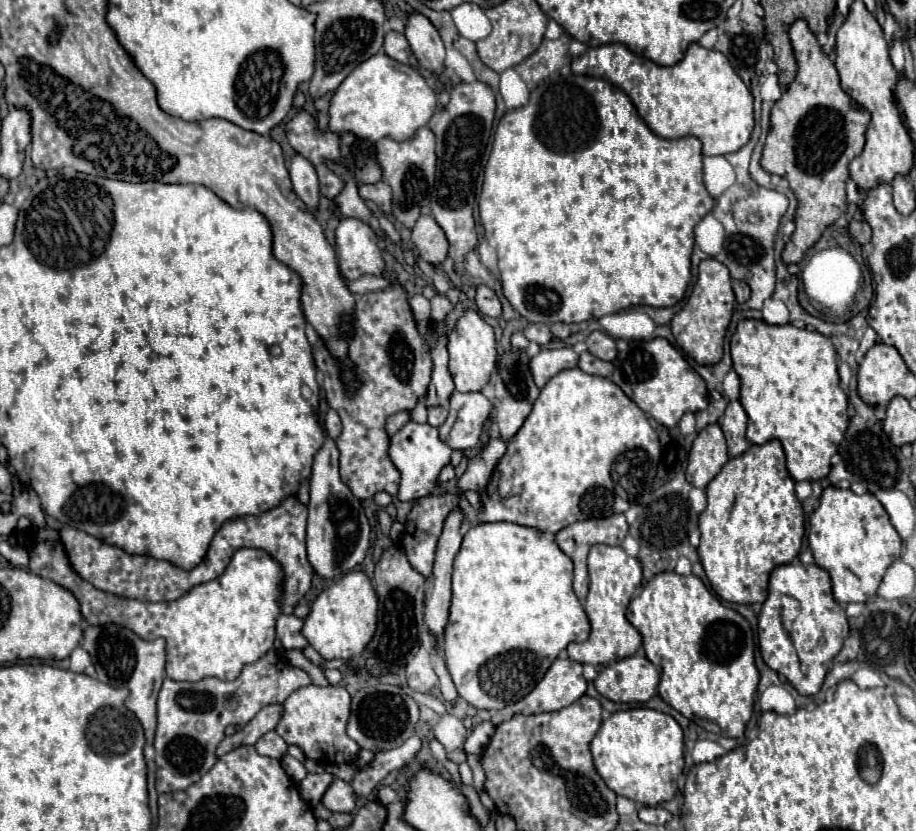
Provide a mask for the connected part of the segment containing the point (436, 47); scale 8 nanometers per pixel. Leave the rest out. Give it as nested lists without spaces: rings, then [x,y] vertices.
[[[409,13],[405,19],[405,37],[419,59],[419,65],[427,71],[441,73],[445,61],[445,47],[439,31],[421,13]]]

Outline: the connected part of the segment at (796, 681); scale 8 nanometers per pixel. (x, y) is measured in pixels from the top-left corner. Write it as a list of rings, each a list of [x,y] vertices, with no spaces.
[[[789,563],[771,571],[769,595],[759,613],[759,647],[765,663],[787,677],[801,695],[815,695],[831,659],[849,635],[845,609],[835,601],[831,577],[819,565]]]

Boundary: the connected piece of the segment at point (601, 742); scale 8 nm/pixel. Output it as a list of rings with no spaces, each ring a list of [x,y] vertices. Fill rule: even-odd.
[[[635,707],[613,713],[603,721],[591,741],[591,753],[597,773],[617,795],[655,807],[673,799],[677,779],[683,771],[683,731],[679,723],[661,711]]]

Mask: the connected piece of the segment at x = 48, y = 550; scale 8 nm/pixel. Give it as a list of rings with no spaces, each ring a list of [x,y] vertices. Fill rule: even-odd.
[[[49,527],[35,531],[33,547],[29,549],[29,569],[71,591],[87,623],[117,623],[141,639],[163,637],[167,641],[167,677],[173,681],[201,681],[205,677],[233,681],[245,665],[255,663],[273,647],[275,621],[283,603],[283,569],[263,549],[239,549],[219,579],[193,587],[169,605],[117,597],[95,589],[71,569],[63,547],[53,547],[55,539],[59,539],[59,533]]]

